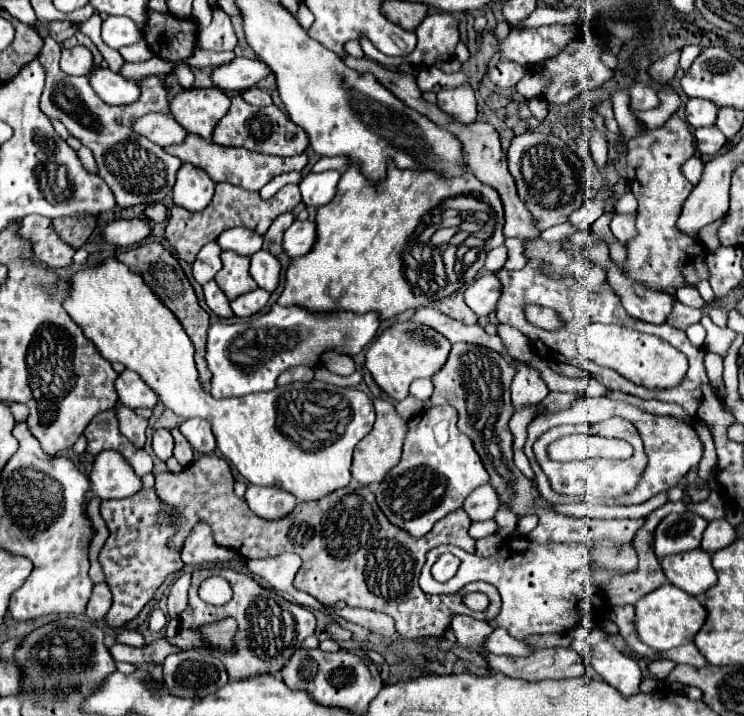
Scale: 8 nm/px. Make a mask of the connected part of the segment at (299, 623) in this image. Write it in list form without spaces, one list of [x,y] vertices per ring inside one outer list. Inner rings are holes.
[[[198,568],[192,572],[188,608],[180,614],[180,632],[176,634],[176,638],[170,638],[170,644],[180,650],[202,648],[202,644],[198,644],[198,628],[202,628],[202,624],[212,624],[214,620],[224,620],[226,616],[234,616],[238,620],[238,648],[234,648],[234,652],[220,652],[220,648],[216,648],[214,656],[224,662],[230,678],[248,678],[256,674],[276,676],[286,664],[286,660],[294,654],[294,650],[302,646],[304,638],[314,634],[316,630],[316,616],[310,610],[282,596],[276,596],[274,590],[260,586],[254,578],[232,568]],[[210,576],[222,576],[230,582],[234,596],[228,604],[210,606],[200,600],[198,586]]]

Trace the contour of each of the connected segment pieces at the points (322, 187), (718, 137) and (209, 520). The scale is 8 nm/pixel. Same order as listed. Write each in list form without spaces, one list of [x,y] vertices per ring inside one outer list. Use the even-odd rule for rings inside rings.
[[[328,170],[328,172],[320,172],[320,174],[312,172],[312,174],[304,176],[300,182],[302,202],[312,208],[320,208],[320,206],[328,204],[336,194],[338,180],[340,180],[340,172],[336,172],[336,170]]]
[[[708,126],[708,128],[698,128],[694,132],[696,142],[698,142],[698,150],[700,154],[710,154],[714,156],[724,144],[726,144],[726,136],[716,128],[716,126]]]
[[[200,456],[192,466],[182,472],[156,474],[154,490],[162,504],[172,508],[170,514],[160,514],[162,524],[172,524],[174,534],[168,544],[174,550],[182,550],[184,540],[198,522],[206,522],[212,528],[216,544],[238,552],[244,558],[266,558],[284,552],[294,552],[302,558],[302,566],[294,578],[294,586],[308,592],[322,604],[336,604],[338,600],[348,606],[358,606],[374,612],[384,612],[396,620],[396,628],[402,638],[442,638],[450,626],[452,616],[466,614],[478,620],[492,620],[498,616],[500,596],[498,590],[486,582],[472,582],[456,594],[424,594],[418,586],[418,576],[426,560],[426,552],[440,544],[452,544],[466,552],[474,552],[476,540],[470,538],[470,518],[462,508],[446,514],[434,524],[434,528],[414,540],[402,528],[396,528],[386,520],[376,504],[374,494],[366,486],[346,486],[322,500],[298,502],[298,508],[280,520],[262,520],[250,512],[244,498],[234,494],[234,478],[230,464],[216,456]],[[468,592],[484,592],[490,598],[486,612],[472,612],[464,606],[462,598]]]

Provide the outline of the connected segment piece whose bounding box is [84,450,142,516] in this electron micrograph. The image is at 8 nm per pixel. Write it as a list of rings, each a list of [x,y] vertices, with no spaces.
[[[106,450],[96,456],[88,480],[90,488],[86,492],[86,502],[84,502],[86,516],[88,516],[86,506],[92,498],[100,500],[126,498],[142,488],[142,480],[132,472],[130,464],[126,464],[126,460],[114,450]]]

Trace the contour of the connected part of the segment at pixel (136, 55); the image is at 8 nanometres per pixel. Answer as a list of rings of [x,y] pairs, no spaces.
[[[144,38],[132,46],[122,46],[118,52],[124,56],[124,60],[130,60],[130,62],[144,62],[154,56]]]

